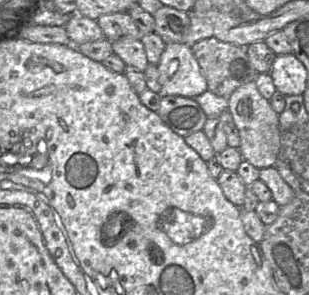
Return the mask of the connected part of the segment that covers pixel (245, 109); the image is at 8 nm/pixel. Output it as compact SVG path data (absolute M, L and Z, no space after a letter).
M255 81L243 84L228 97L228 110L239 131L239 151L243 160L258 169L274 166L280 153L280 128L277 114L258 91Z

